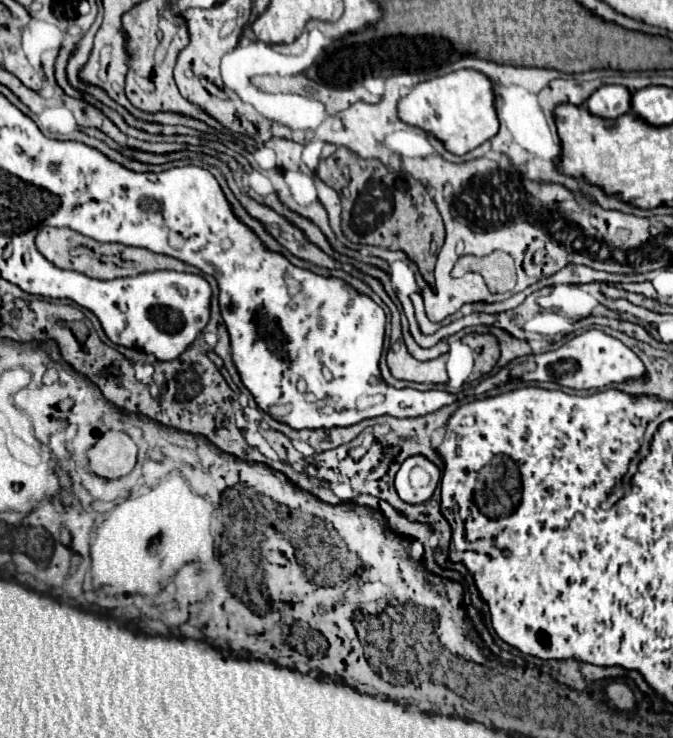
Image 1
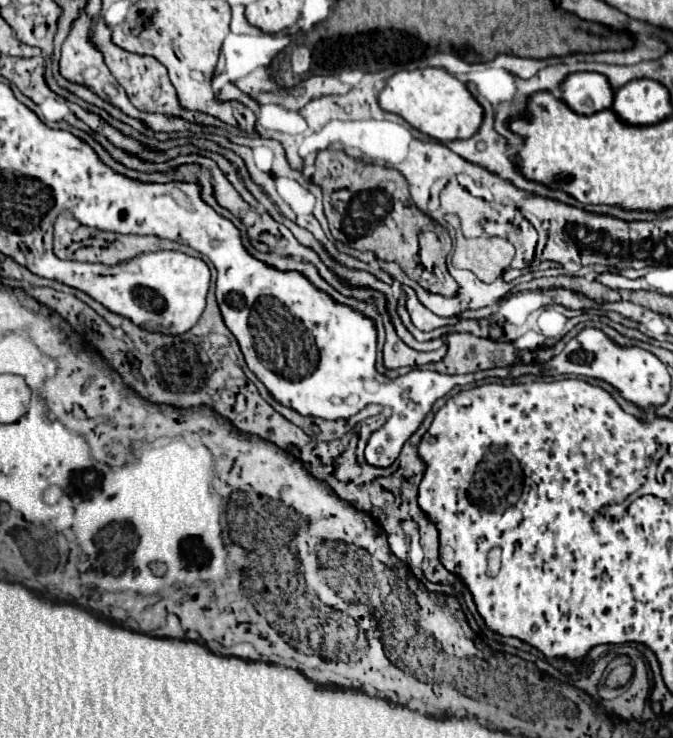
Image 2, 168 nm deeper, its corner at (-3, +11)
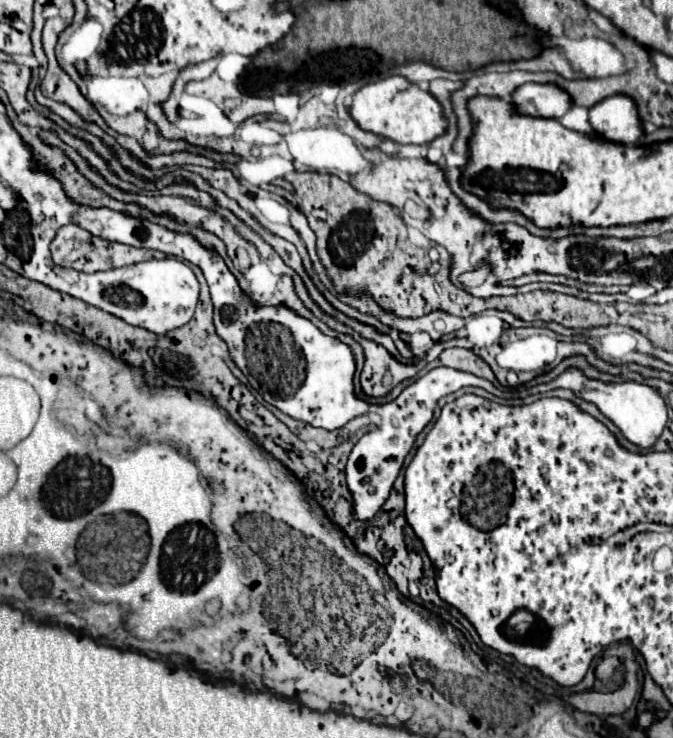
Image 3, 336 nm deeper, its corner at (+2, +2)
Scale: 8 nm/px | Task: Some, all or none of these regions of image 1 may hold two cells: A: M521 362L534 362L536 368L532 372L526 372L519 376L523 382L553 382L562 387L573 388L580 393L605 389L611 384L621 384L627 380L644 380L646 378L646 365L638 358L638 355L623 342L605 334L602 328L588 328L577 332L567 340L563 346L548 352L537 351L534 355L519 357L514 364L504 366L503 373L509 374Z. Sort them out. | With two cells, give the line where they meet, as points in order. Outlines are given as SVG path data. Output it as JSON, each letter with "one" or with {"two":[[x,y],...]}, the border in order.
{"A":"one"}

